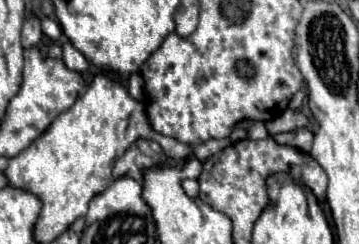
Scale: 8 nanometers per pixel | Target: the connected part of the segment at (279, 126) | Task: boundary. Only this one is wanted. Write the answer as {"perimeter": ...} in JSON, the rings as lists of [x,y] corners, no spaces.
{"perimeter":[[[287,108],[287,112],[283,112],[281,116],[265,122],[269,136],[275,136],[279,132],[291,132],[291,130],[297,130],[303,126],[311,128],[311,124],[307,124],[307,118],[299,110],[291,110],[291,108]]]}

